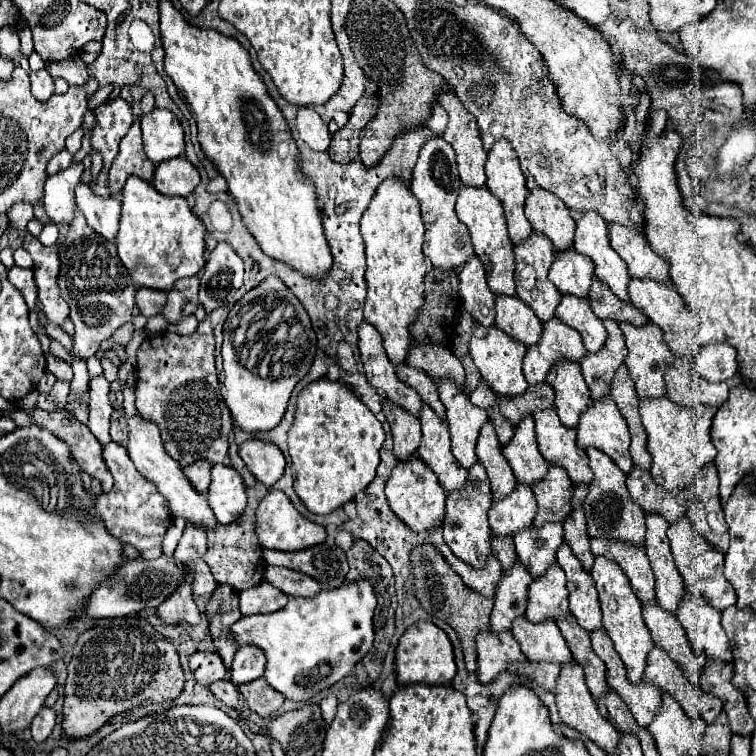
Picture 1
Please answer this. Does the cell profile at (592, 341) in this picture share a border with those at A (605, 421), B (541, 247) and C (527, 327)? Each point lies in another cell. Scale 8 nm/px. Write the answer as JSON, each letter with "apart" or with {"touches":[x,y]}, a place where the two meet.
{"A":"apart","B":{"touches":[558,305]},"C":"apart"}

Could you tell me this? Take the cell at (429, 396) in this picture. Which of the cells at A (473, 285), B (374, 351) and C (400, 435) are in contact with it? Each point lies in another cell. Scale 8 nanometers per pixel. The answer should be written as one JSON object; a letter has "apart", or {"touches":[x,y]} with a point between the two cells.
{"A":"apart","B":{"touches":[408,384]},"C":"apart"}

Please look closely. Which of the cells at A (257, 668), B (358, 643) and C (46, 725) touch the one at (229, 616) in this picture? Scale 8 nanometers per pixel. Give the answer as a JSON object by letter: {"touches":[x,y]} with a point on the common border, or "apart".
{"A":{"touches":[233,659]},"B":{"touches":[230,630]},"C":"apart"}

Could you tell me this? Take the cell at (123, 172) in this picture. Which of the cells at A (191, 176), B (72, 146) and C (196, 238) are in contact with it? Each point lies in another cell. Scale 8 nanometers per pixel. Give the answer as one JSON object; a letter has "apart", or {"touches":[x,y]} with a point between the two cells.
{"A":{"touches":[153,172]},"B":"apart","C":{"touches":[135,175]}}

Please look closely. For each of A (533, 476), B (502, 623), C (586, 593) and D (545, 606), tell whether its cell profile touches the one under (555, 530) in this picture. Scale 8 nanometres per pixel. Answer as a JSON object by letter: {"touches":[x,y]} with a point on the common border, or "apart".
{"A":"apart","B":{"touches":[525,567]},"C":{"touches":[557,550]},"D":{"touches":[544,571]}}

